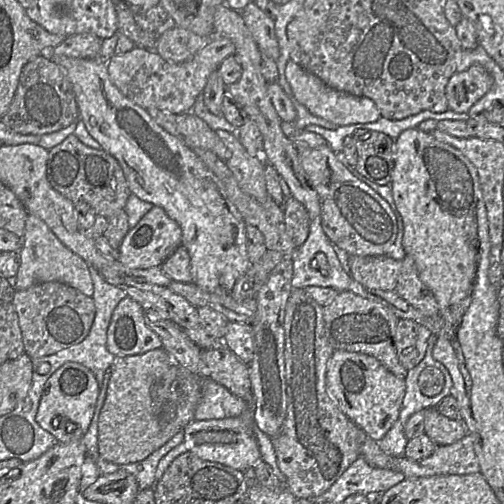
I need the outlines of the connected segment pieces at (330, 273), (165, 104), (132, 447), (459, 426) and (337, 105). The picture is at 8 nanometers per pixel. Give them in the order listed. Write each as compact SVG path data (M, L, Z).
M321 217L310 222L310 232L305 242L289 256L293 261L292 288L330 287L338 292L348 291L351 283L349 254L336 247L323 231Z
M228 38L207 39L206 44L189 60L183 63L171 63L162 58L154 50L141 47L125 52L121 55L112 56L106 63L107 72L111 82L129 100L144 109L156 108L171 113L191 112L193 104L203 91L207 81L213 71L227 57L235 54L235 44Z
M159 348L156 350L152 350L140 355L127 356L127 357L116 357L111 367L108 369L108 385L106 389L106 396L101 408L99 418L98 418L98 455L99 459L117 464L119 466L135 463L144 460L160 447L162 447L165 443L167 443L172 437L174 437L180 430L179 428L174 428L173 426L162 426L161 420L154 413L154 405L151 398L151 388L154 383L158 381L163 375L171 368L173 364L179 364L165 349Z
M429 408L424 421L424 434L438 446L450 445L466 436L467 429L461 420L451 420L436 408Z
M291 60L285 66L285 77L290 87L290 97L294 102L303 105L311 114L324 118L337 126L371 123L382 116L371 99L338 91Z

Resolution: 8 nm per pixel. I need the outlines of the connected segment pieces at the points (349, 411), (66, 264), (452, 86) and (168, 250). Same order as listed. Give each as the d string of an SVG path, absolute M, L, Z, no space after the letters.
M334 350L327 362L327 391L341 411L360 427L368 438L381 440L397 420L405 395L405 380L388 371L373 356Z
M34 215L27 217L20 256L18 272L13 279L10 279L16 290L25 290L35 284L55 281L71 286L87 296L93 295L94 286L89 264L67 248L46 223Z
M472 65L465 71L454 73L445 89L449 109L468 113L486 95L493 82L493 77L480 65Z
M159 206L151 208L126 234L118 251L118 261L129 268L145 269L161 267L164 261L181 246L182 230Z

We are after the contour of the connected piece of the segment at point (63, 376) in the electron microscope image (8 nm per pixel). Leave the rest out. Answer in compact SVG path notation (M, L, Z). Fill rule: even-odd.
M69 362L60 367L46 382L36 414L36 422L52 434L58 443L83 438L94 417L100 386L94 373L86 366Z

